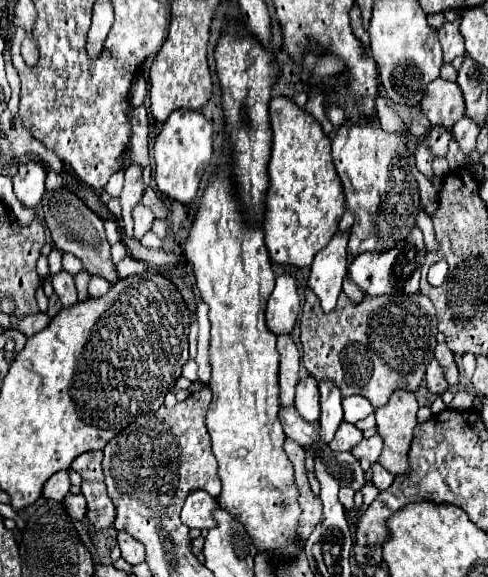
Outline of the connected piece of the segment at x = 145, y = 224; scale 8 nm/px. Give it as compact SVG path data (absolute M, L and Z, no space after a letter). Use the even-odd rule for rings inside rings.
M137 204L133 208L133 222L135 222L135 234L133 234L133 238L141 240L145 236L145 232L149 232L151 226L153 226L153 212L147 206Z

